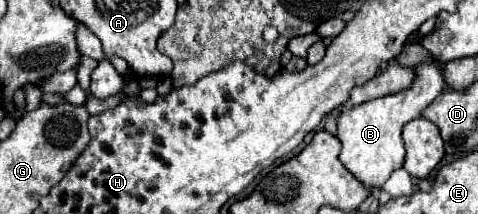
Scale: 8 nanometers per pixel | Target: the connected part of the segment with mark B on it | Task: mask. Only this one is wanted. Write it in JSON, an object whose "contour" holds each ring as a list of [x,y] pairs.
{"contour":[[[422,64],[422,66],[416,66],[414,70],[416,70],[416,80],[412,88],[346,108],[338,116],[336,138],[342,144],[338,158],[344,164],[344,168],[348,168],[372,192],[380,190],[384,182],[390,178],[390,174],[402,168],[404,164],[404,154],[406,154],[404,142],[402,142],[404,124],[420,118],[422,110],[442,92],[444,78],[438,72],[438,66]]]}

